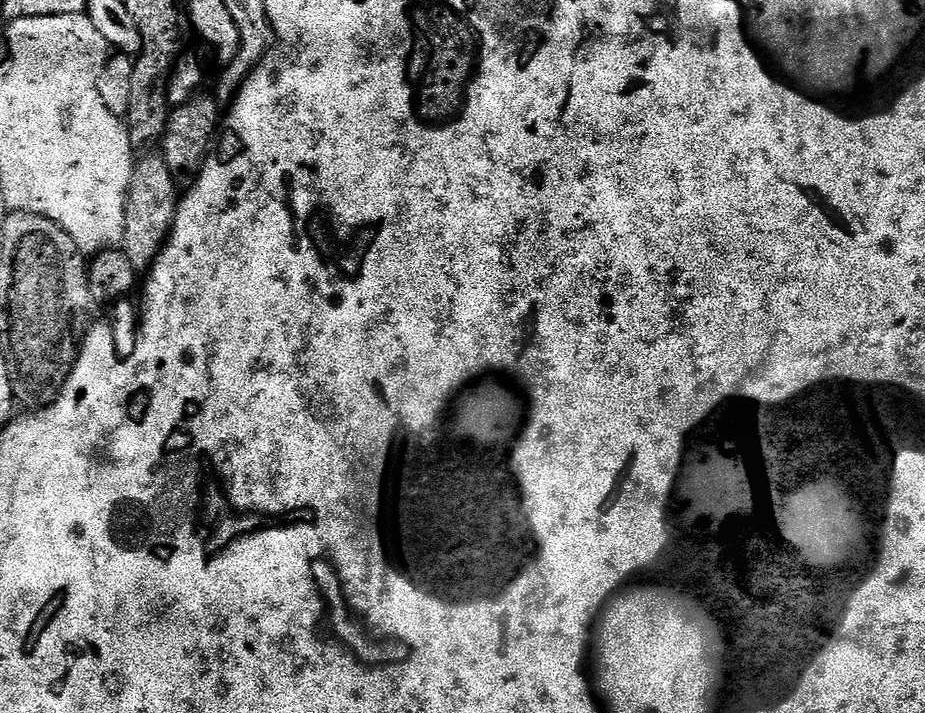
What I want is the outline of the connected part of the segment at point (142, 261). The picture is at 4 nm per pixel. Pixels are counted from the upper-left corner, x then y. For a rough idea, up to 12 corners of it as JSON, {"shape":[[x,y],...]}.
{"shape":[[158,154],[133,167],[121,249],[147,271],[171,233],[173,173]]}

